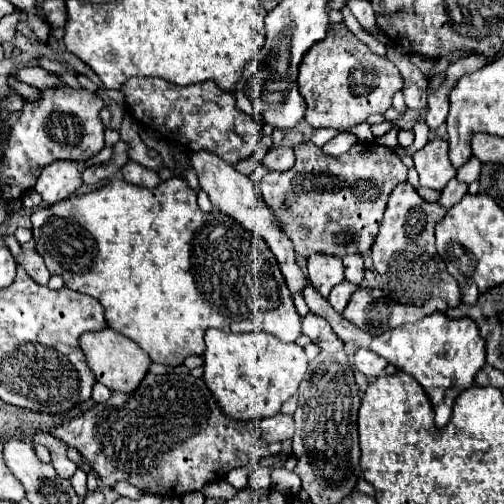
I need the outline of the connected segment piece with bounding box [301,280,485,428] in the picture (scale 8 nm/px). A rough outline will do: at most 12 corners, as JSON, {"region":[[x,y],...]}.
{"region":[[301,294],[343,342],[409,372],[433,402],[439,428],[485,364],[475,322],[433,312],[373,338]]}

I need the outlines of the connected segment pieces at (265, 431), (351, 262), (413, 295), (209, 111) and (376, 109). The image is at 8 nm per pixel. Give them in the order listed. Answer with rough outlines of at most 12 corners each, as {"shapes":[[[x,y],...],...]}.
{"shapes":[[[279,412],[257,424],[265,442],[287,440],[295,434],[293,416]],[[363,256],[343,258],[345,280],[361,284]],[[391,192],[371,256],[395,302],[461,302],[435,250],[447,208]],[[153,76],[121,86],[133,120],[229,164],[251,156],[261,128],[225,110],[235,96],[211,80]],[[337,24],[301,60],[313,128],[387,112],[403,78]]]}

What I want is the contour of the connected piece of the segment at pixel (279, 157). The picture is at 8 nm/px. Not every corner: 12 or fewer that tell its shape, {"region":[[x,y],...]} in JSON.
{"region":[[271,148],[263,160],[271,170],[289,170],[293,148]]}

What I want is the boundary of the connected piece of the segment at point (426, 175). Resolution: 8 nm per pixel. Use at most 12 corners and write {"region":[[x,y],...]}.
{"region":[[435,138],[413,154],[421,186],[443,190],[457,176],[447,142]]}

